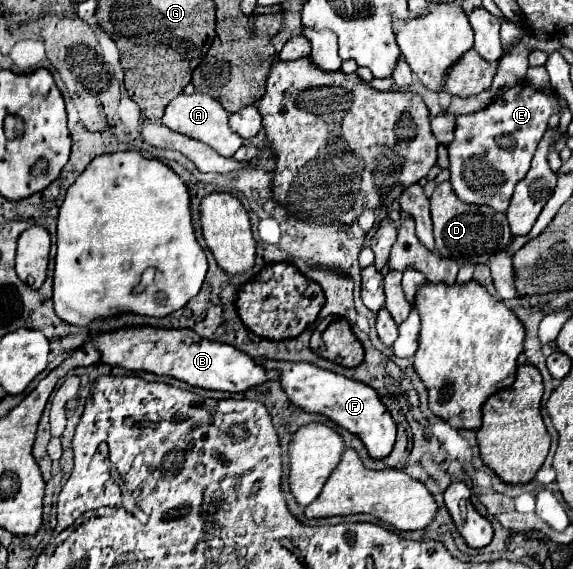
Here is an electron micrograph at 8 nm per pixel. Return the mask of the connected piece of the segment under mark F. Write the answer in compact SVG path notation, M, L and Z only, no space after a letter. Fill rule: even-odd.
M264 361L264 365L272 367L280 373L280 385L296 407L300 407L308 413L322 413L336 425L358 435L364 441L368 453L376 459L380 459L392 451L394 439L396 439L396 423L392 421L390 413L380 403L380 399L372 387L368 387L366 383L356 383L354 379L348 379L344 375L336 375L332 371L320 369L306 361L300 361L300 363Z

